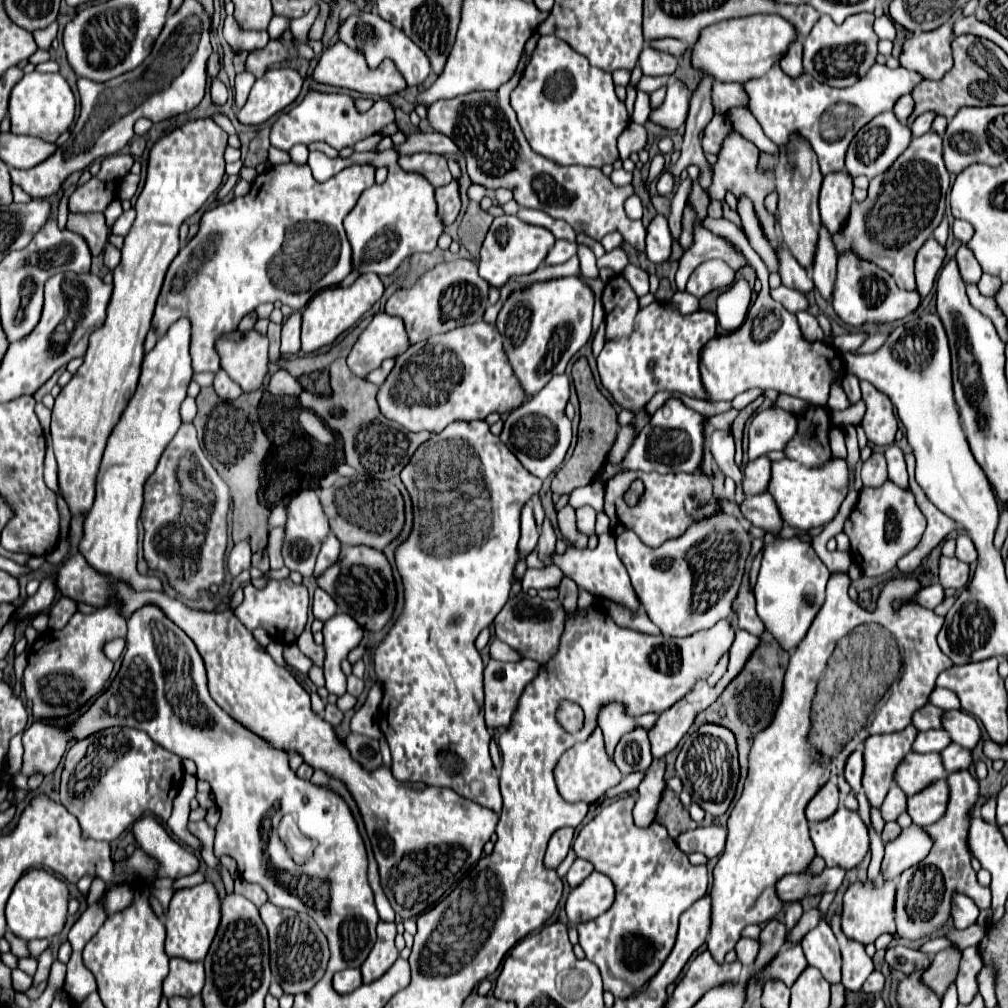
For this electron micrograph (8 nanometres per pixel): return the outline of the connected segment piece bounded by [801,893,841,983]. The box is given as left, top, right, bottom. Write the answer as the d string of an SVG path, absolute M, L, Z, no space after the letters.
M825 893L821 897L821 903L817 905L817 909L819 913L823 913L823 921L819 921L819 925L803 937L801 947L811 967L817 967L829 983L839 983L841 981L841 953L839 953L837 939L827 923L827 911L833 899L835 899L835 893Z

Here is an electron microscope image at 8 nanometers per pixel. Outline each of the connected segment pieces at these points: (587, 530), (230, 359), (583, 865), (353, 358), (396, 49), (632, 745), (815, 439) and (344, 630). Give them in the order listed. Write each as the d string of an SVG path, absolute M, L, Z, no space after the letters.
M593 507L577 509L577 527L585 535L593 535L595 533L595 509Z
M255 329L245 333L223 333L219 341L215 341L215 349L221 357L221 369L243 387L243 391L251 393L263 385L267 375L267 335L257 333Z
M575 859L575 863L571 865L571 869L567 871L565 879L567 879L567 883L569 883L571 887L577 887L591 871L593 871L593 865L591 865L589 861L585 861L585 859Z
M375 313L371 323L355 341L347 365L357 377L377 369L383 359L401 355L409 347L403 321L387 313Z
M361 13L361 15L349 15L345 21L339 23L339 41L345 43L351 49L359 49L365 55L365 61L371 69L377 69L381 61L391 59L395 67L403 73L407 85L419 85L425 81L425 77L431 71L427 55L395 25L381 19L377 13Z
M637 727L619 739L615 749L615 765L623 775L629 775L633 771L645 771L651 761L653 757L649 751L647 729Z
M809 405L801 413L795 413L795 419L797 419L799 429L797 429L797 435L791 439L791 443L785 445L785 449L783 449L785 457L793 459L801 465L807 465L807 467L823 467L833 457L831 449L829 449L829 431L833 429L831 411L827 407Z
M343 613L333 615L329 621L325 621L323 627L323 647L325 648L325 679L327 679L327 691L335 693L337 697L345 693L345 675L341 671L341 662L347 657L351 649L359 647L363 639L363 629L355 625L353 617L347 617Z

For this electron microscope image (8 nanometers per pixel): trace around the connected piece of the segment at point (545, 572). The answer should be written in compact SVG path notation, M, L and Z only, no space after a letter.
M556 565L536 569L528 568L522 579L523 593L531 588L541 590L545 588L558 587L563 577L563 572Z

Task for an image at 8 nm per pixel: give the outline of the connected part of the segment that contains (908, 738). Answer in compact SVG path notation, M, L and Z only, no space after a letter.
M909 725L903 731L889 735L871 735L865 739L863 749L863 789L871 807L881 807L897 765L911 751L917 729Z

